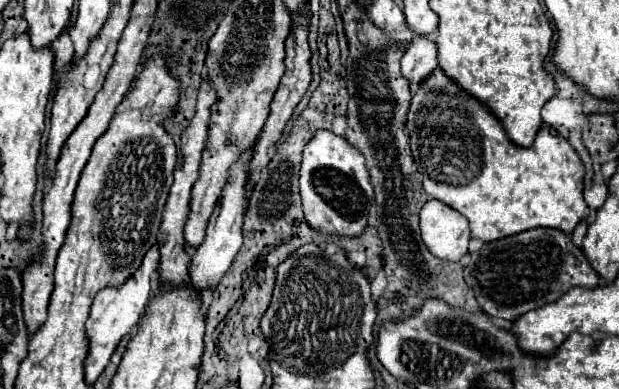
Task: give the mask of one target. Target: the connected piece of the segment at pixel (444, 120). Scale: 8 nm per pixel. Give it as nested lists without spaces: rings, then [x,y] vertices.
[[[440,68],[436,74],[432,74],[432,78],[428,78],[428,82],[424,82],[424,86],[420,86],[420,90],[416,90],[416,94],[412,94],[406,132],[410,138],[410,150],[416,168],[424,176],[422,186],[428,196],[436,198],[428,200],[420,210],[420,234],[430,254],[440,260],[458,262],[462,256],[466,256],[470,232],[472,238],[478,238],[482,242],[494,242],[538,226],[572,234],[574,228],[590,212],[582,198],[584,166],[568,140],[558,136],[552,128],[542,126],[530,148],[514,146],[504,134],[500,122],[496,122],[496,118],[488,114],[484,106],[474,102],[474,98],[468,98],[468,94],[464,94],[464,90],[460,90],[446,74],[442,74]]]

